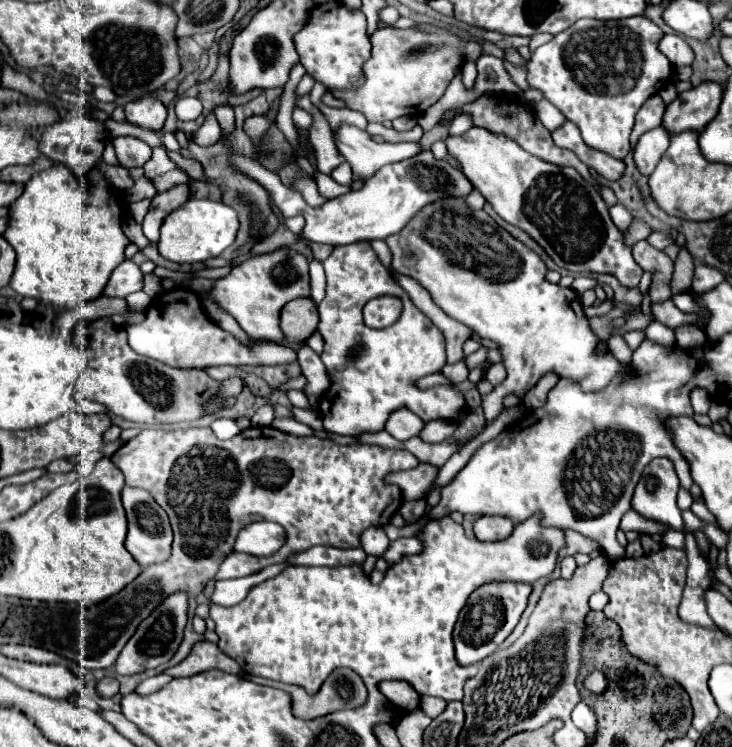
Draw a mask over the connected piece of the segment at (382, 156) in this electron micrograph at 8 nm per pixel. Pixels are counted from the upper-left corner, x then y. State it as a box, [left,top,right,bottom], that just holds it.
[336,124,422,180]

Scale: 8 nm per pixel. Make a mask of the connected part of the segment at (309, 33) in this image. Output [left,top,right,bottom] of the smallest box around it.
[294,2,370,90]

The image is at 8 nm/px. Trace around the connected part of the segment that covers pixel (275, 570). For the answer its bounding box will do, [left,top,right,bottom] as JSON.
[210,562,290,606]

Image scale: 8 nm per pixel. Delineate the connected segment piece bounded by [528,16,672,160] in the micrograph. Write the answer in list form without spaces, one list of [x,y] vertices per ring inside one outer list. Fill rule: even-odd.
[[[646,16],[606,22],[592,18],[578,20],[568,30],[556,34],[548,44],[534,50],[528,60],[528,82],[532,88],[542,90],[544,98],[548,98],[566,120],[580,128],[580,134],[590,148],[622,160],[632,150],[630,132],[636,112],[672,76],[672,64],[658,50],[662,36],[664,32]],[[594,44],[610,46],[604,56],[598,54],[596,58],[614,58],[614,76],[596,74],[592,68],[586,72],[586,66],[592,66],[586,64],[588,58],[594,62]]]

